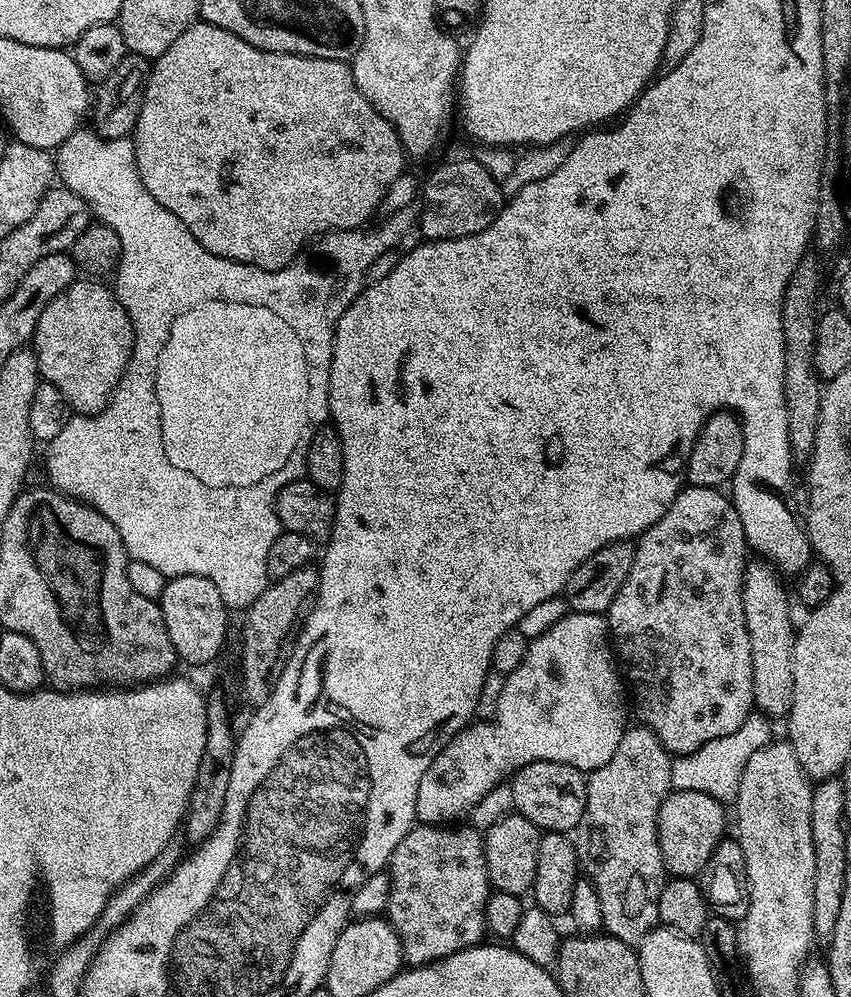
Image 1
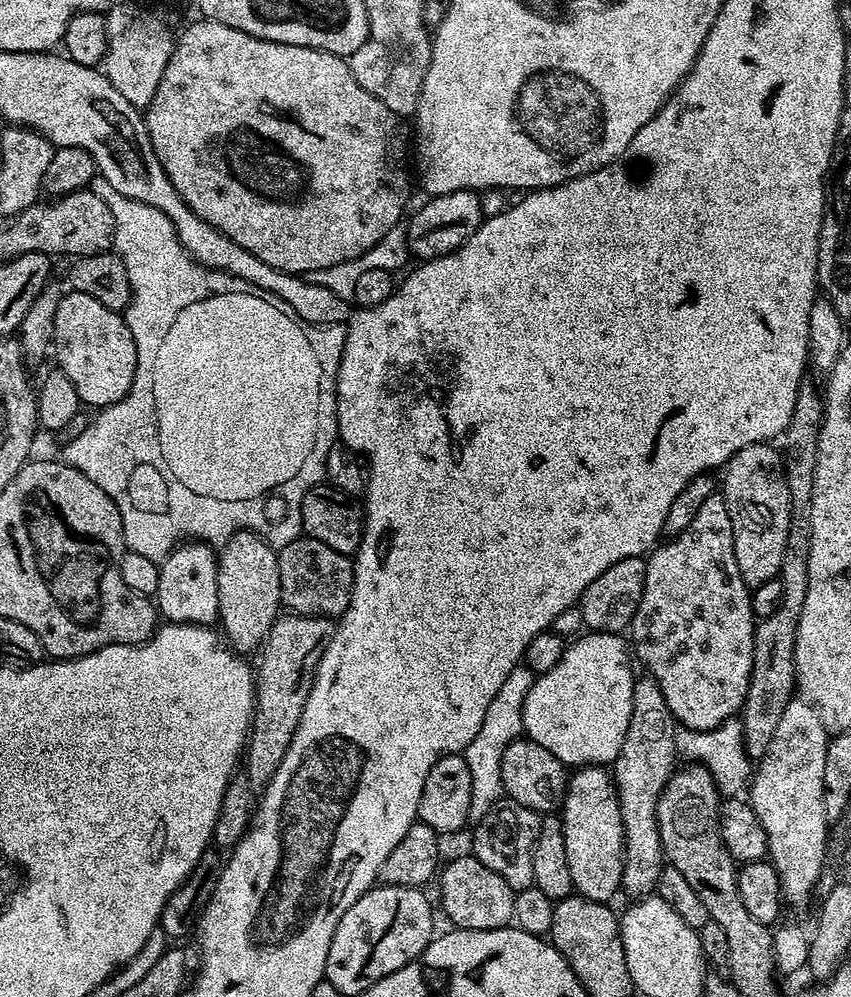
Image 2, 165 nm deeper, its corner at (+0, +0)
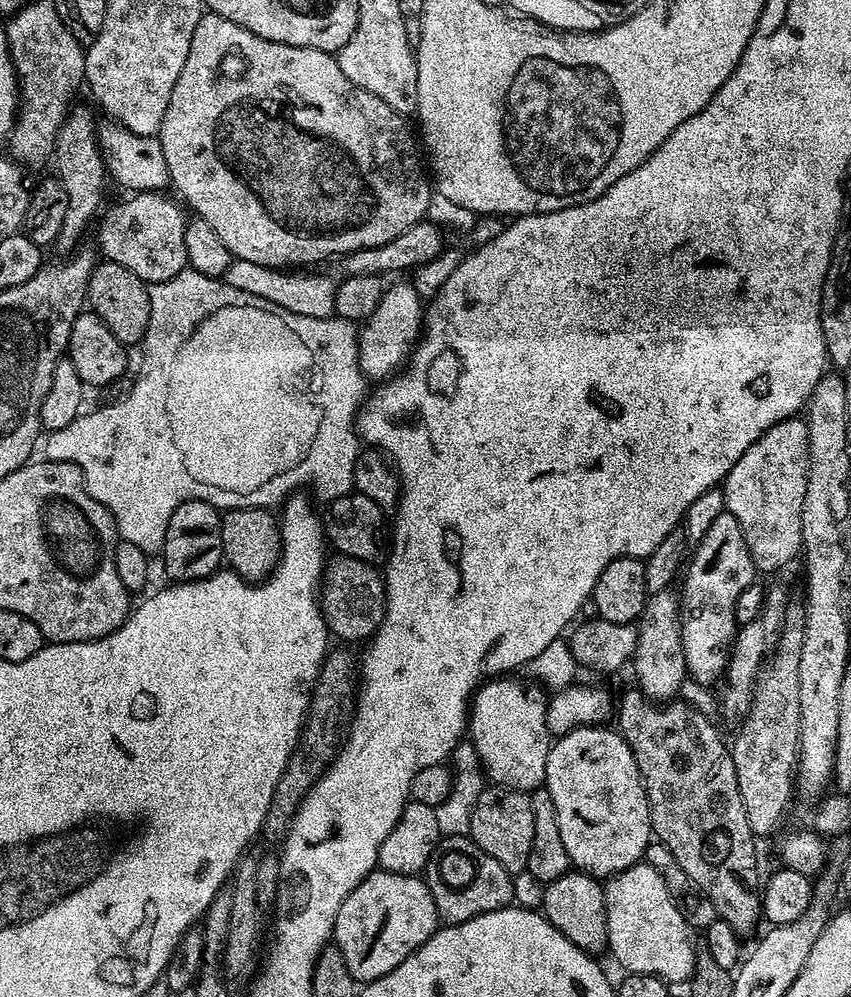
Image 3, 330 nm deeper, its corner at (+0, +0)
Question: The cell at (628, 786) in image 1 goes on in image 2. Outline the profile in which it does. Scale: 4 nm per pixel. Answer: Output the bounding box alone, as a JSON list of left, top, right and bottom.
[610,679,678,898]

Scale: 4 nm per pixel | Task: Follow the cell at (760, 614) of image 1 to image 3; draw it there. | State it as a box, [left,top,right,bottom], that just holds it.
[722,418,810,573]

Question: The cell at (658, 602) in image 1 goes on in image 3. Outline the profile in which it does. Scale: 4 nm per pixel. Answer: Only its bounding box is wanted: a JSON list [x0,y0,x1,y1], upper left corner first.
[678,511,758,686]

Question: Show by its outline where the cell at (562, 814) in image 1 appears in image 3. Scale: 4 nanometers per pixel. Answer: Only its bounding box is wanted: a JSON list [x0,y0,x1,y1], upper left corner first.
[470,678,550,793]

